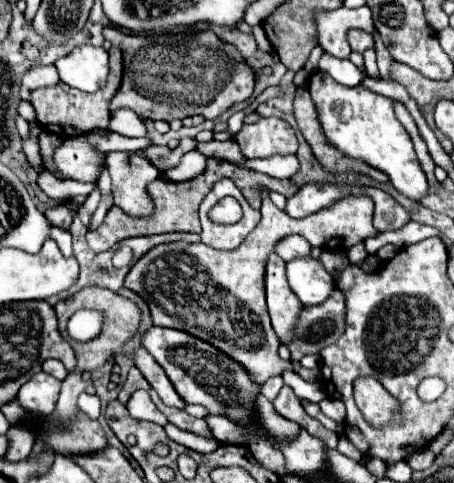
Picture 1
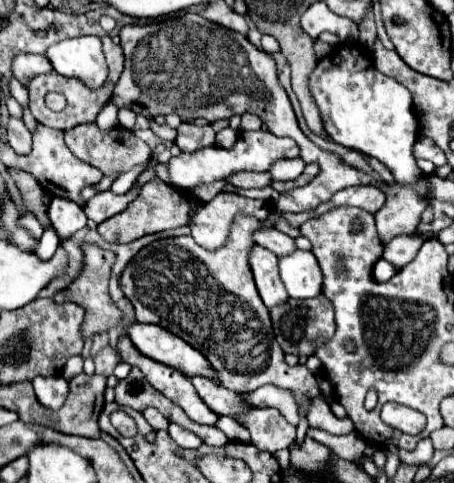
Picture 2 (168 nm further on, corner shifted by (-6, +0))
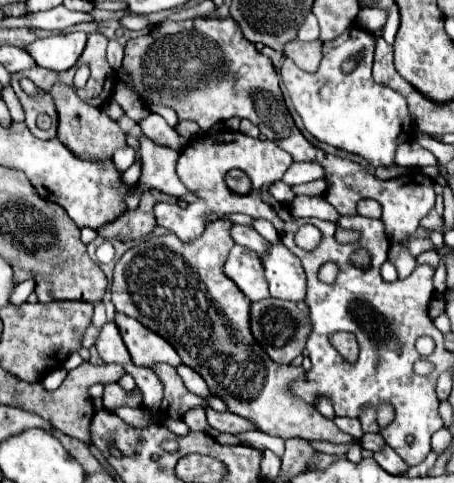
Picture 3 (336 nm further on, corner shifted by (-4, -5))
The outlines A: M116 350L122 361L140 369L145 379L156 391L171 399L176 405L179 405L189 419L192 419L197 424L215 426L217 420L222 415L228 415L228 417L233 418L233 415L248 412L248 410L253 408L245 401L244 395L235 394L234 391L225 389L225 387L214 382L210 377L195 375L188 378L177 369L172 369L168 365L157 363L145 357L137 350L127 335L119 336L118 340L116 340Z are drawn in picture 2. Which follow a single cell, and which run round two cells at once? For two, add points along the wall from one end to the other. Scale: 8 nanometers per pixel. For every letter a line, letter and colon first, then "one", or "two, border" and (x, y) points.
A: two, border (190, 378), (190, 383), (198, 396), (219, 416)

